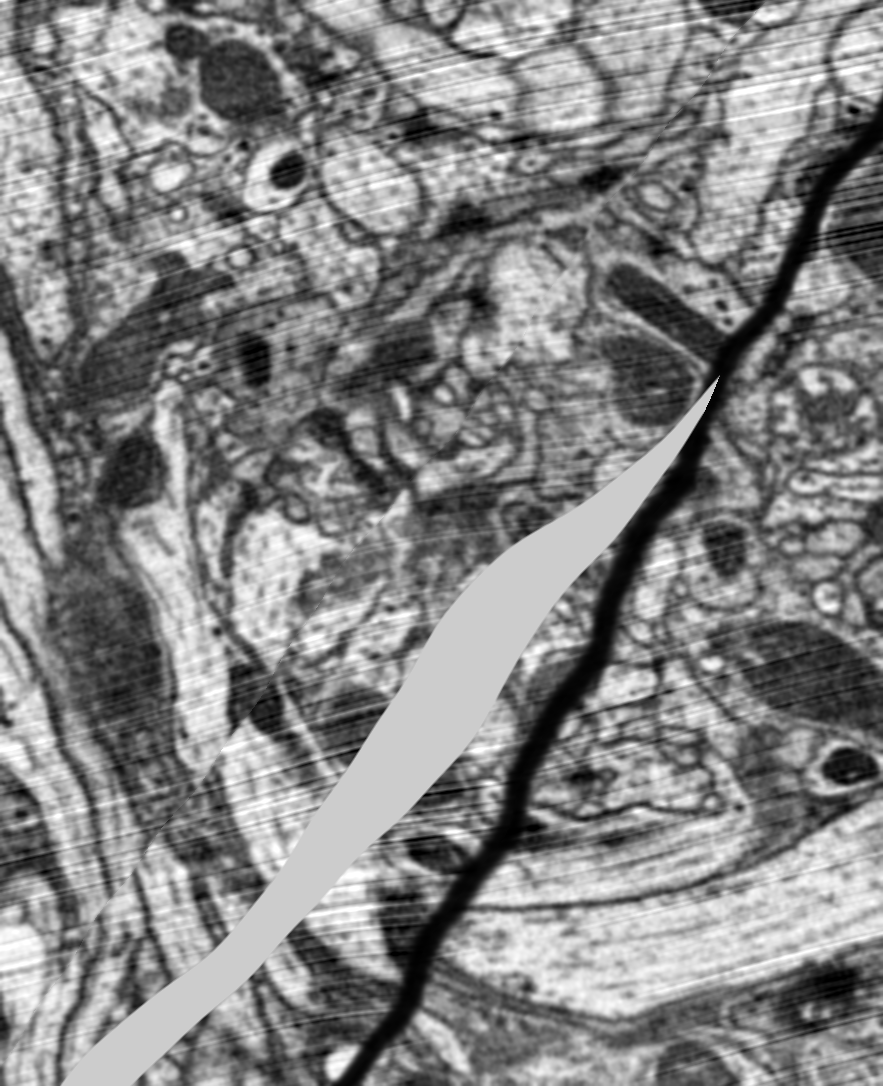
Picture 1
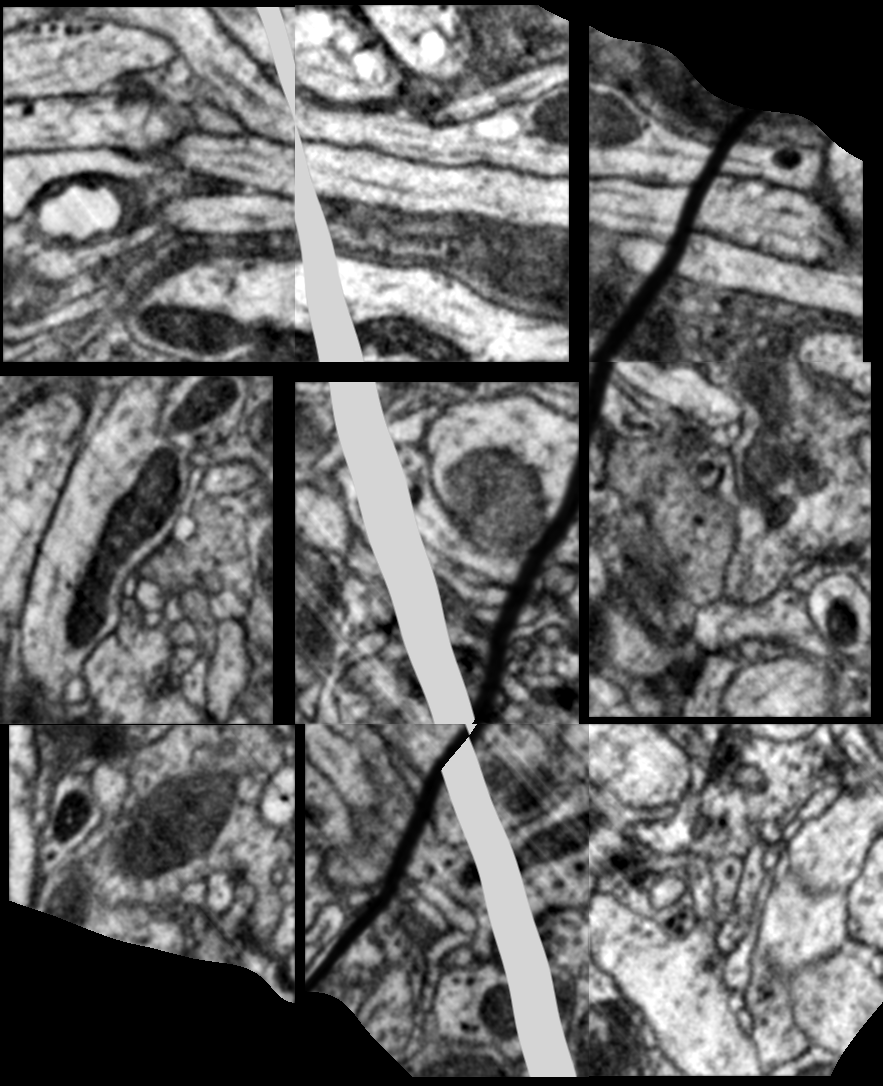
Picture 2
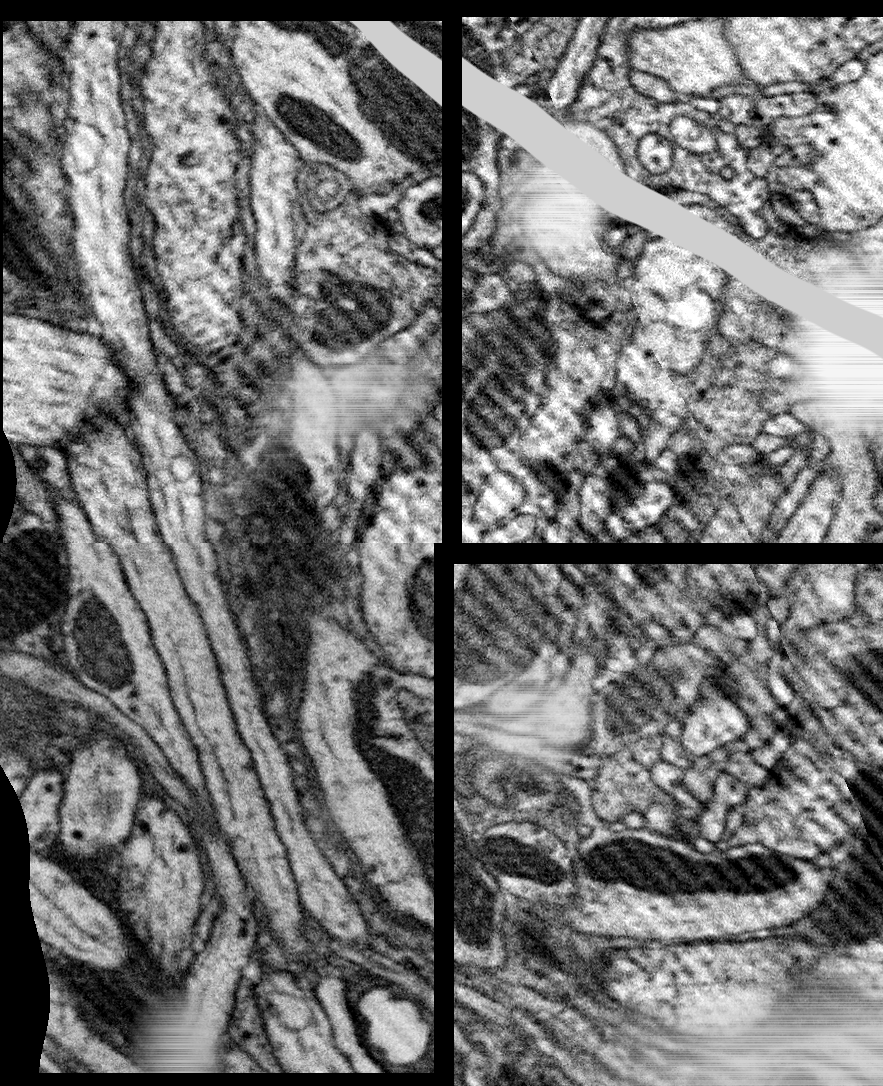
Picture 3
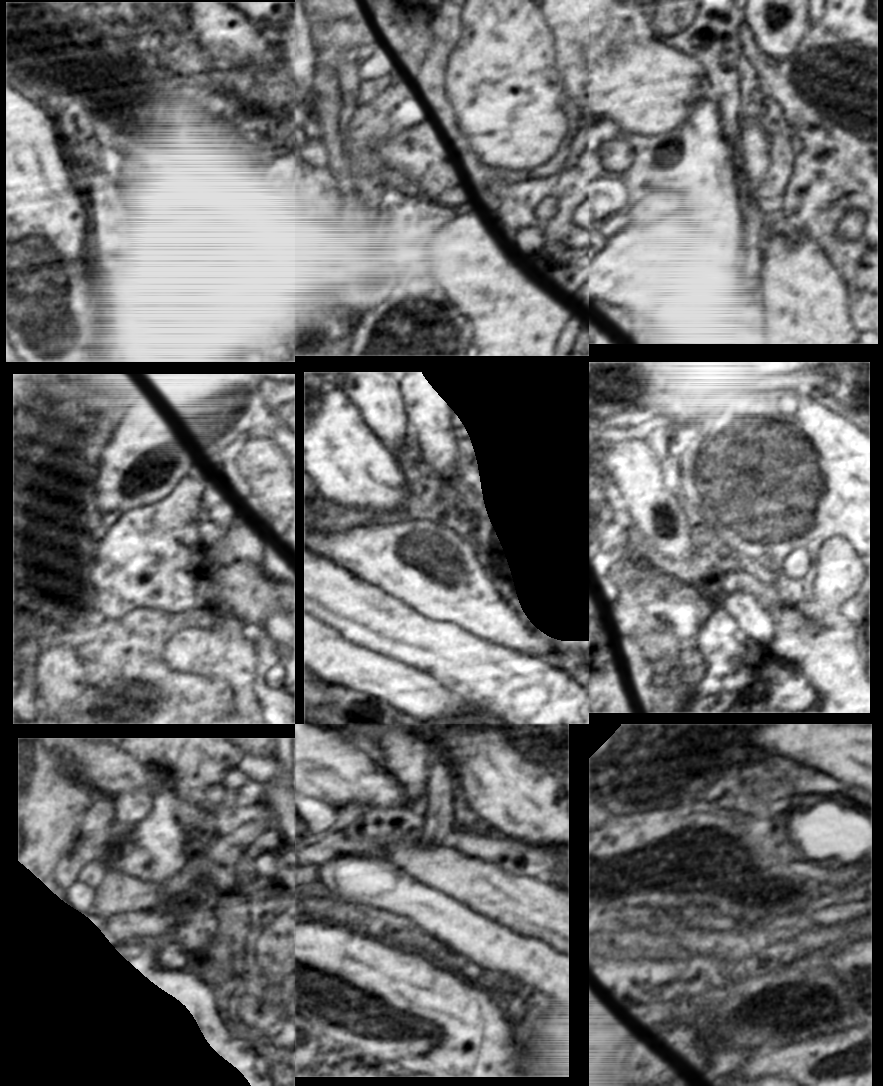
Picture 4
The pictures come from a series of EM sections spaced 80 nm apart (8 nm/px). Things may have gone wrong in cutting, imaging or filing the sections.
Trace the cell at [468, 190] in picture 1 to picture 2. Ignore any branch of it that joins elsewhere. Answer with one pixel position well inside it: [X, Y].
[792, 771]

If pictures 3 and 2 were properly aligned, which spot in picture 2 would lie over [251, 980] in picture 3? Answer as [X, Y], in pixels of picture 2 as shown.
[215, 103]

